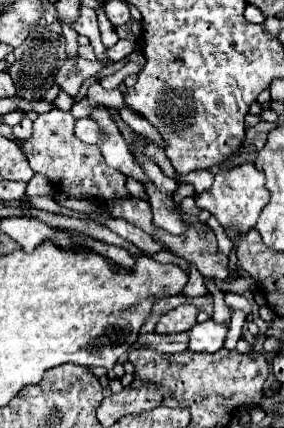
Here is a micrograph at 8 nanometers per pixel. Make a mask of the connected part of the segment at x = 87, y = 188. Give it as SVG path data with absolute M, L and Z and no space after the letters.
M58 108L42 113L34 120L32 136L26 142L22 142L22 152L26 154L30 168L34 172L46 174L60 192L64 192L72 198L106 202L112 198L128 196L128 190L124 186L124 174L120 174L118 170L112 170L104 162L104 158L96 146L80 142L72 134L74 122L76 120L70 112L64 112Z

